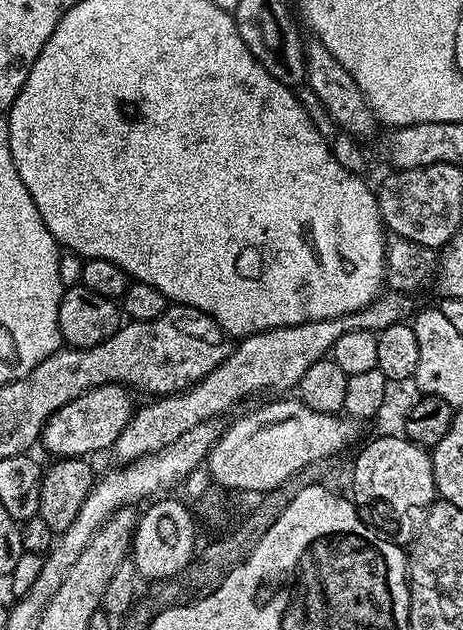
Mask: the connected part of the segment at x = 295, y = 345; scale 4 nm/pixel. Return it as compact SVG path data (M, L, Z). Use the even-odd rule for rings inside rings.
M402 292L389 293L383 293L369 306L357 310L354 314L300 325L281 326L278 329L247 335L231 349L230 355L215 370L208 372L208 376L195 386L182 391L181 394L155 397L147 406L139 405L124 430L120 432L120 436L114 441L112 454L115 454L120 460L118 462L122 464L139 461L150 454L159 454L165 446L172 444L172 440L196 428L196 424L204 420L222 418L225 410L232 409L237 402L242 402L261 390L293 391L300 376L304 376L304 372L308 372L308 368L312 368L316 360L327 357L333 351L336 340L344 336L344 332L377 332L407 317L407 295Z

